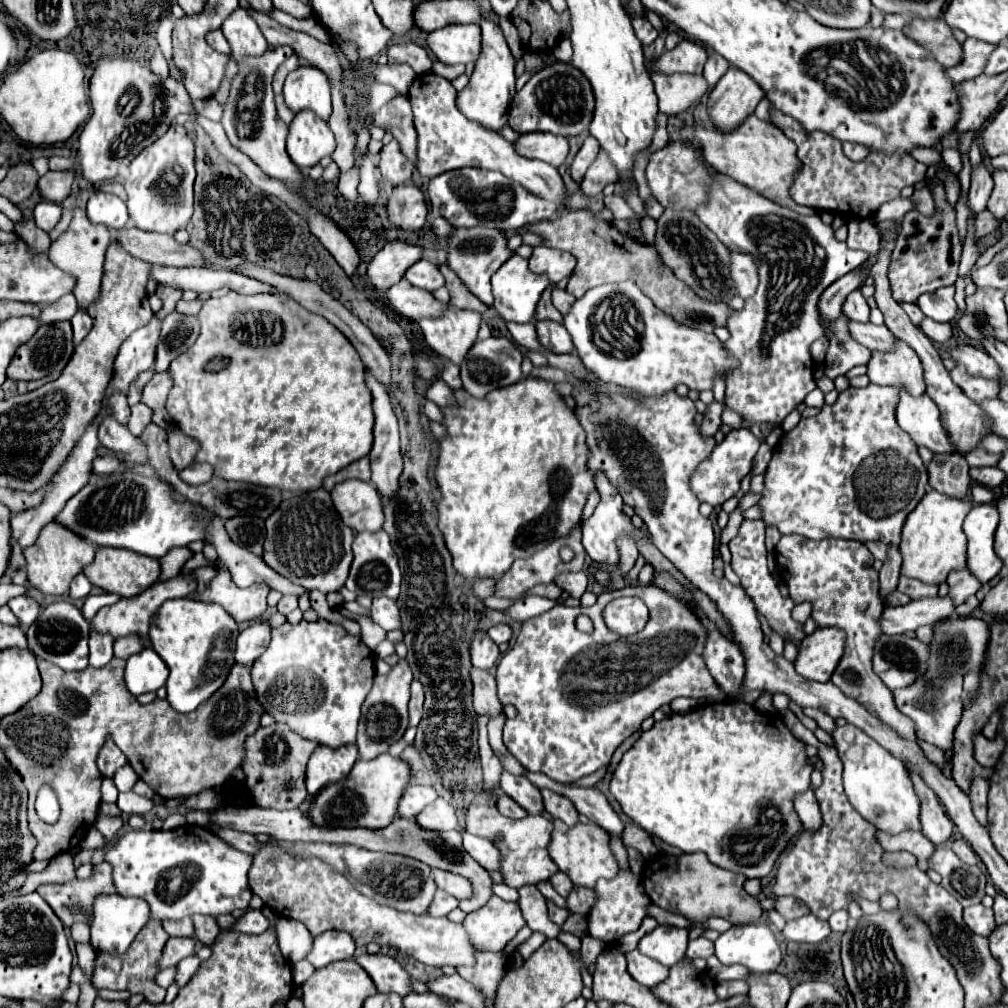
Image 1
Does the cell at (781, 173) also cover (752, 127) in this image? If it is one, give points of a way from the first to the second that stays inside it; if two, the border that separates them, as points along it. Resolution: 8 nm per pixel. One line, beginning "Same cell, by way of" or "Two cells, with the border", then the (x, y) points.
Same cell, by way of (762, 153)

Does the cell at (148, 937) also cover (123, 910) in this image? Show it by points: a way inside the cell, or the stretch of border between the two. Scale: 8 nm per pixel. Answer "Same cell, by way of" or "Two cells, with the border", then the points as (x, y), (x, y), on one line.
Two cells, with the border (96, 952), (125, 954), (134, 942), (137, 934), (142, 930), (142, 927), (151, 920)

